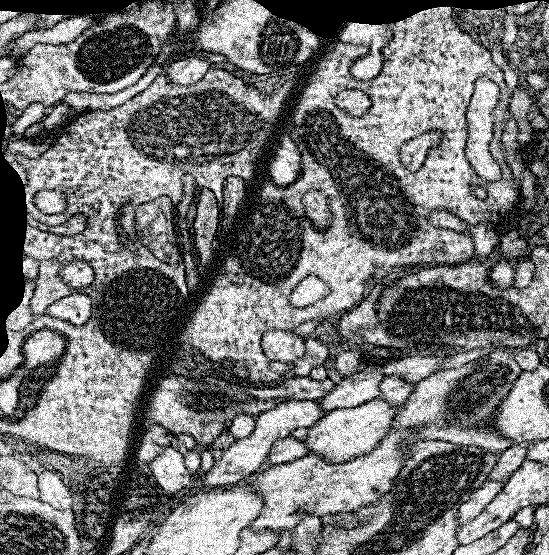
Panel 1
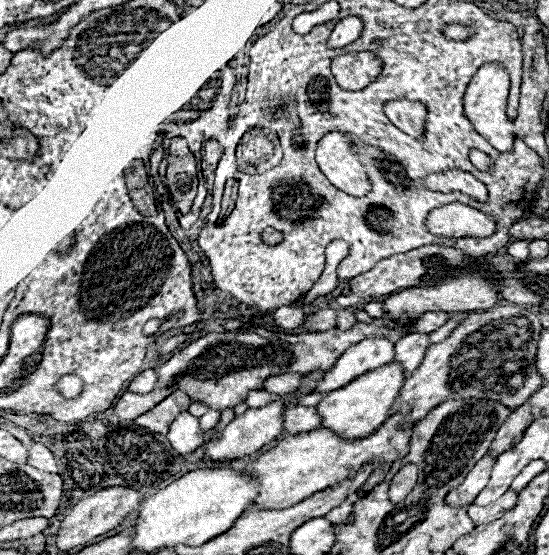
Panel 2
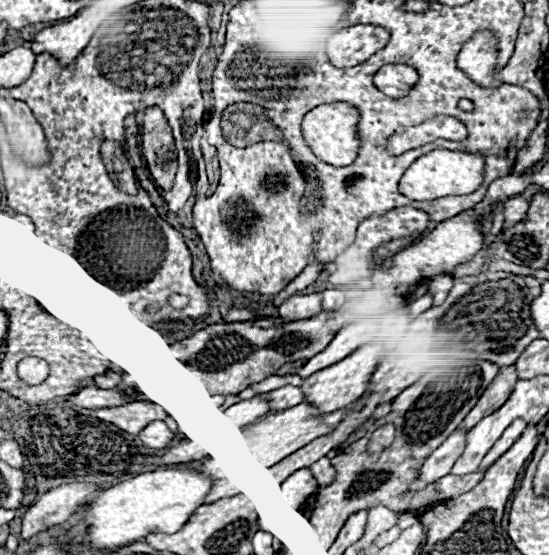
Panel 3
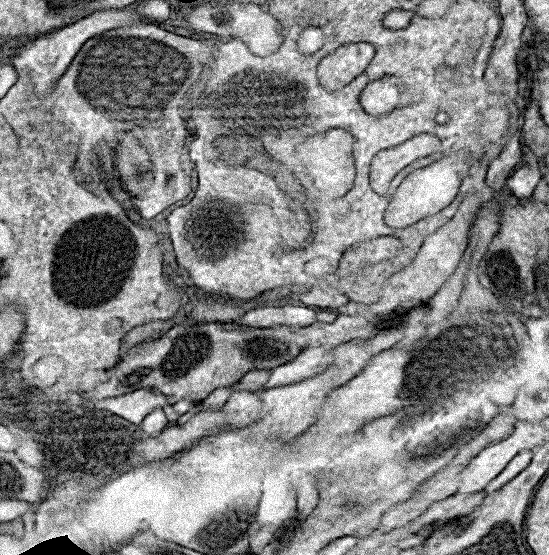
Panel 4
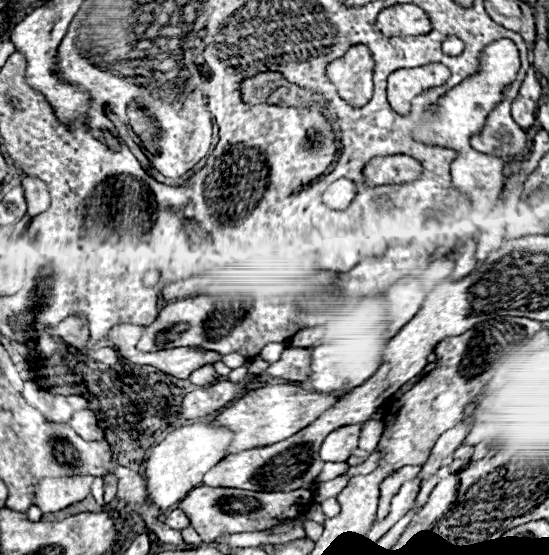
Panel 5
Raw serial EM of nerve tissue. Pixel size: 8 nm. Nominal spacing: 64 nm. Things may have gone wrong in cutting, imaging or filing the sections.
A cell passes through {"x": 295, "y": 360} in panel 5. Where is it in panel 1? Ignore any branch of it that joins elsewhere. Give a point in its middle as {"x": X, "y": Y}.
{"x": 286, "y": 449}

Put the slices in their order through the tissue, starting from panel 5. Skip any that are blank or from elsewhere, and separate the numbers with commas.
5, 4, 3, 2, 1

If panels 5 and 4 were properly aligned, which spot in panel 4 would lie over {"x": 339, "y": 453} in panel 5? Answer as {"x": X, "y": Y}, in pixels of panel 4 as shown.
{"x": 277, "y": 512}

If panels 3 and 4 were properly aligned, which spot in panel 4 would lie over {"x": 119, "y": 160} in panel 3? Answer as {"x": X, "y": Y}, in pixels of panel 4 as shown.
{"x": 96, "y": 172}

